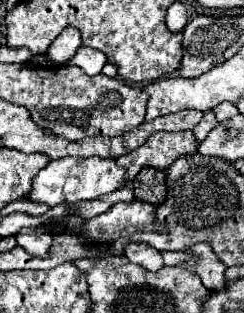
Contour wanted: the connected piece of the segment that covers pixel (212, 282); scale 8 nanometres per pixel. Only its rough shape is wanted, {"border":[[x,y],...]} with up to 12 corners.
{"border":[[207,243],[163,251],[165,265],[197,271],[209,291],[225,289],[225,265]]}

